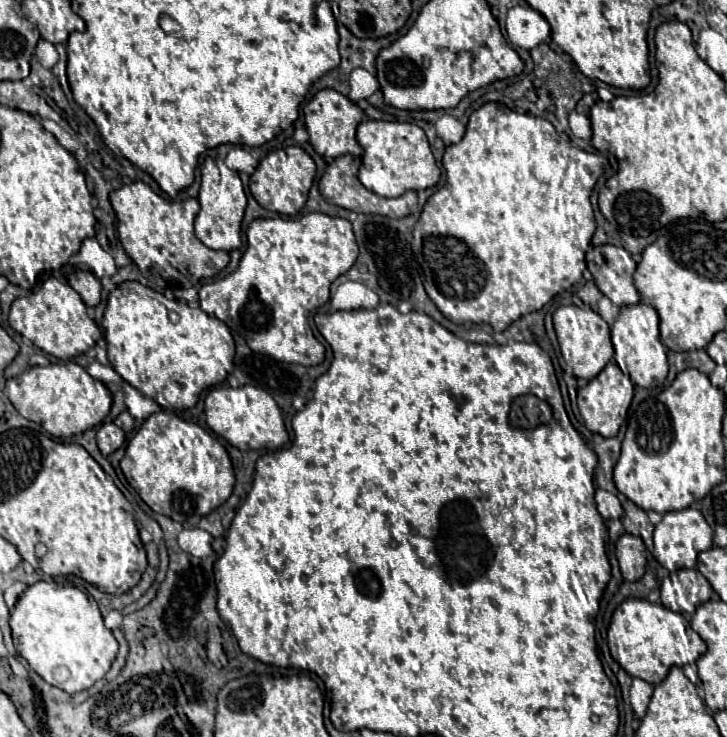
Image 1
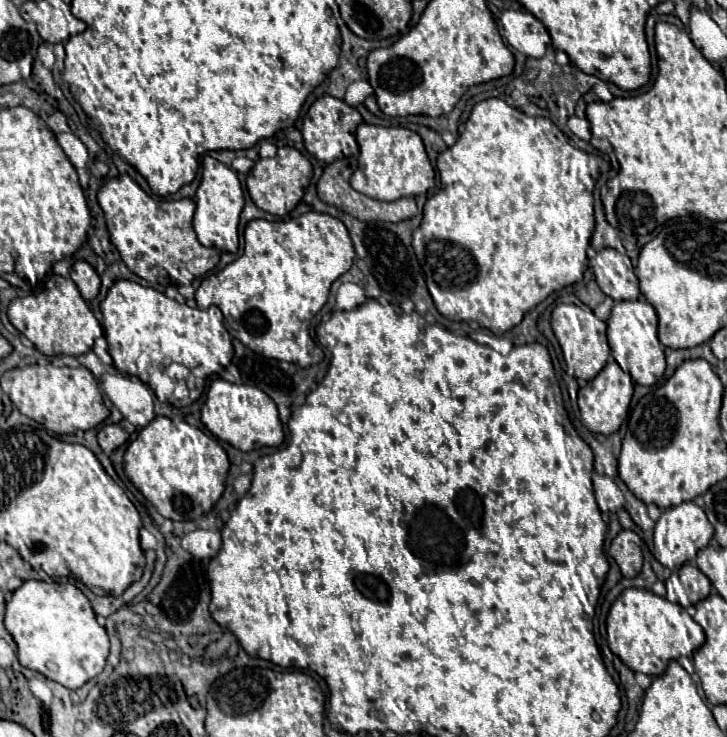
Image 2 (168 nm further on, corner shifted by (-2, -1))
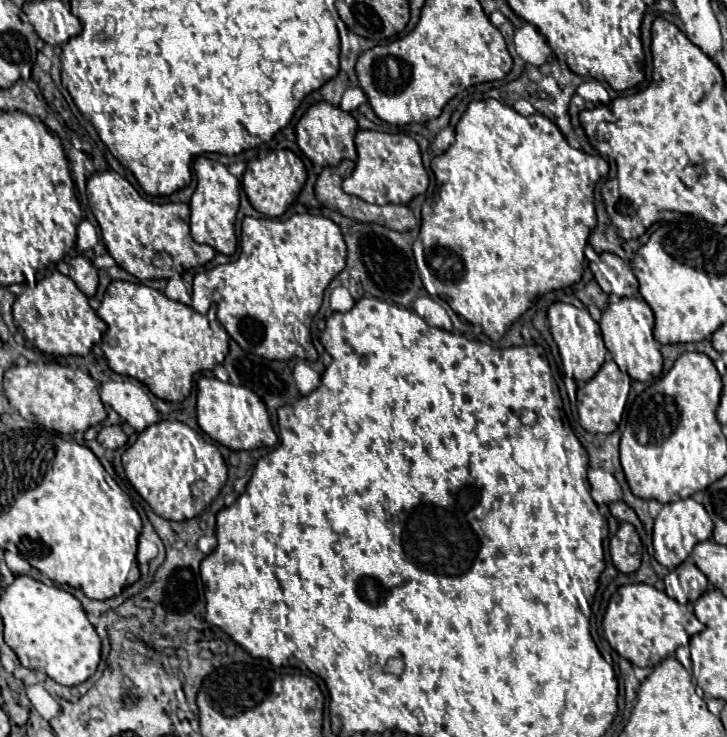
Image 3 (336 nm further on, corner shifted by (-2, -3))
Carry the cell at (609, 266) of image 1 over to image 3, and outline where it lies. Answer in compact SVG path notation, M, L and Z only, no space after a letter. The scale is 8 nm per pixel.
M602 253L598 263L590 265L598 285L618 297L634 297L638 293L638 281L632 273L630 263L622 261L614 253Z

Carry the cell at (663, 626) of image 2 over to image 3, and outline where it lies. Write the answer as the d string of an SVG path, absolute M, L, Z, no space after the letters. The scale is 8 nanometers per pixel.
M646 583L622 585L610 597L608 609L602 621L604 635L614 651L638 667L654 667L660 659L666 659L680 645L688 645L690 637L700 633L704 625L696 619L689 605L670 599L664 591L658 591Z

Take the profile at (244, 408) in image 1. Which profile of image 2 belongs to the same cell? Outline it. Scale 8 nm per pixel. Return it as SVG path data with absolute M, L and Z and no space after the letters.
M214 379L202 405L202 423L220 441L230 443L240 451L252 451L258 447L278 447L284 441L284 429L278 417L276 403L258 387L234 385L224 379Z

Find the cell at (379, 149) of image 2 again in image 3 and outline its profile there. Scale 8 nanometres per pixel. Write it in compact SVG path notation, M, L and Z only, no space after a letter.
M358 131L356 133L358 161L350 177L344 179L344 191L360 197L366 203L388 205L388 203L410 203L416 195L428 189L428 173L422 165L418 143L404 133L380 133L380 131Z

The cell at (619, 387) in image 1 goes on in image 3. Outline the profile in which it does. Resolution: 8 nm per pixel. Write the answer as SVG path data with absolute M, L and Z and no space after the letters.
M612 359L600 367L600 371L578 393L578 417L580 425L590 433L614 433L626 406L632 379L618 369Z

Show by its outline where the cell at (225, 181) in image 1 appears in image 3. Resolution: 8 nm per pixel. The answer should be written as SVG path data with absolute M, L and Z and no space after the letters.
M205 155L196 157L192 164L196 173L196 191L190 201L190 233L196 243L206 243L218 253L232 255L238 240L234 233L234 219L240 206L240 180L236 179L222 163L212 161Z

